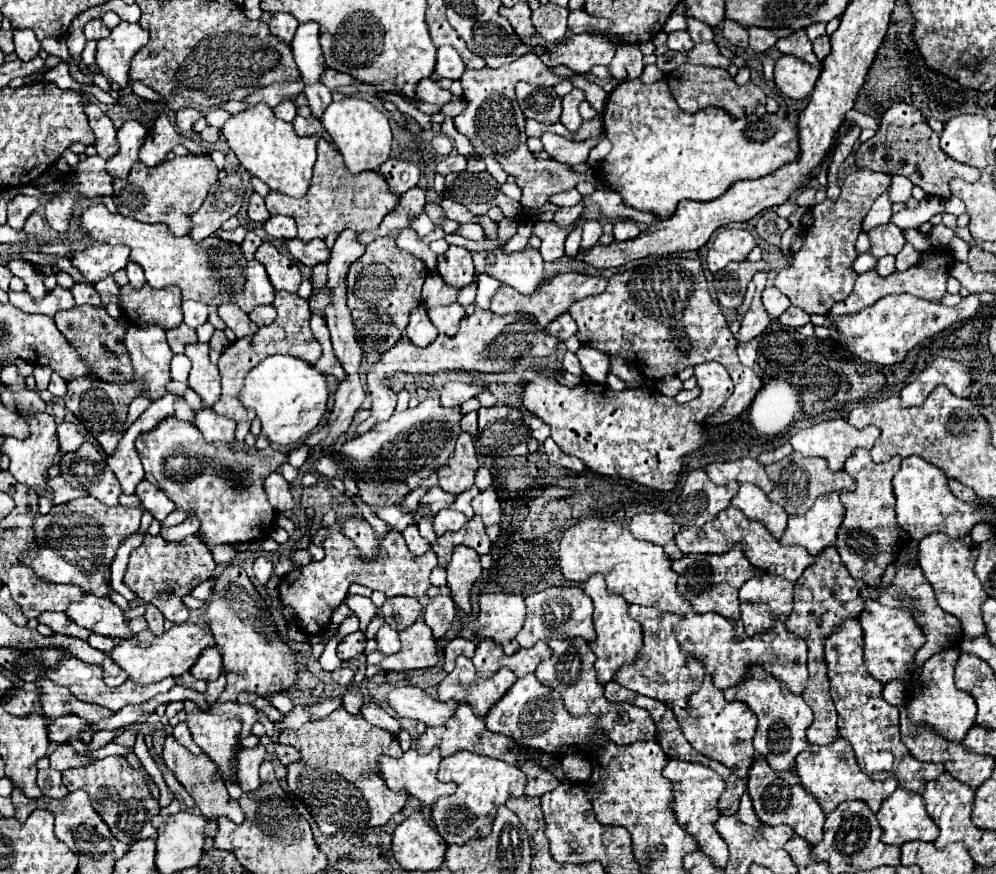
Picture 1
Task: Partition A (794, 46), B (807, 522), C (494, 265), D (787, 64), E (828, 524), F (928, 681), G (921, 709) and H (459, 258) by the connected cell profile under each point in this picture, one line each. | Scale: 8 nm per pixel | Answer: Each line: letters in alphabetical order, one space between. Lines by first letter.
A
B E
C
D
F G
H

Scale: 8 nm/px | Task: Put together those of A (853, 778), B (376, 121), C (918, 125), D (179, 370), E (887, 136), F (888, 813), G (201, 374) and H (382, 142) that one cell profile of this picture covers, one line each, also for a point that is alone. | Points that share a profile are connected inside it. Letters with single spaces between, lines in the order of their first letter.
A
B H
C E
D
F
G

